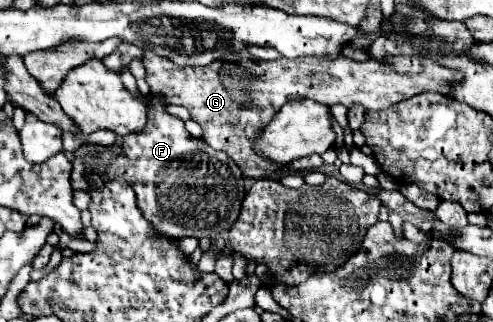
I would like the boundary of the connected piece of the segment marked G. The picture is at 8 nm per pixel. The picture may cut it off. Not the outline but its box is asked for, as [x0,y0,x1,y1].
[144,50,462,180]

